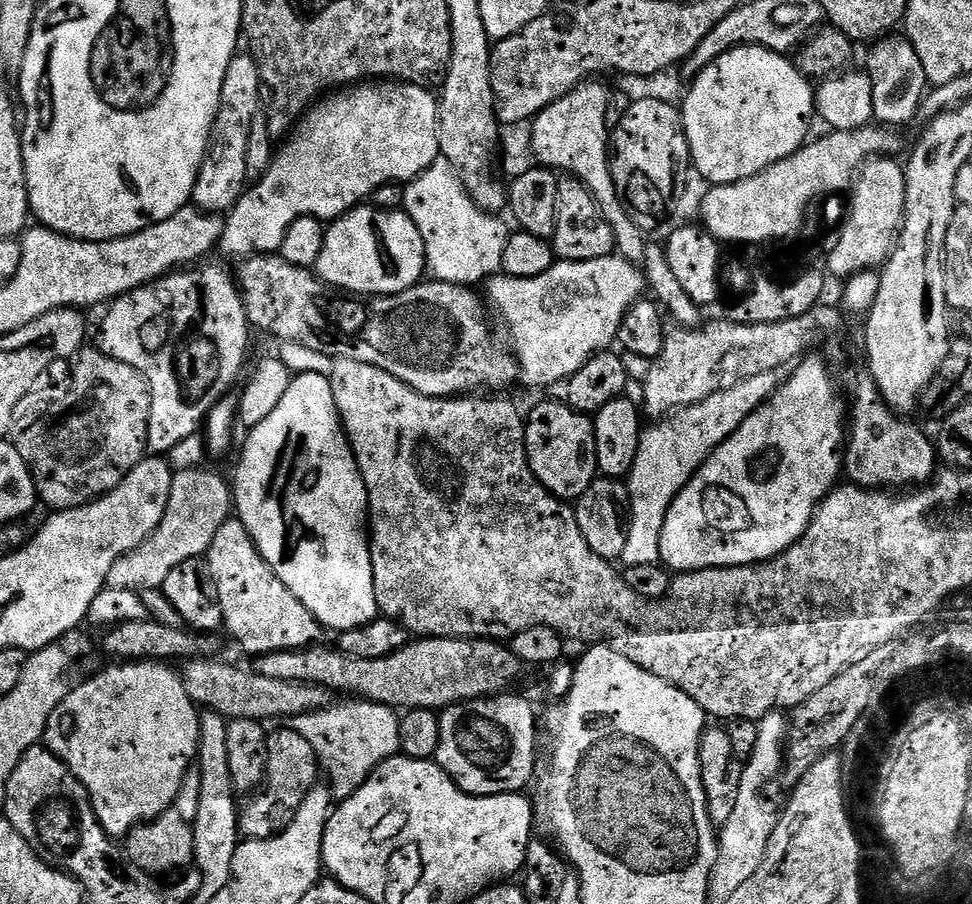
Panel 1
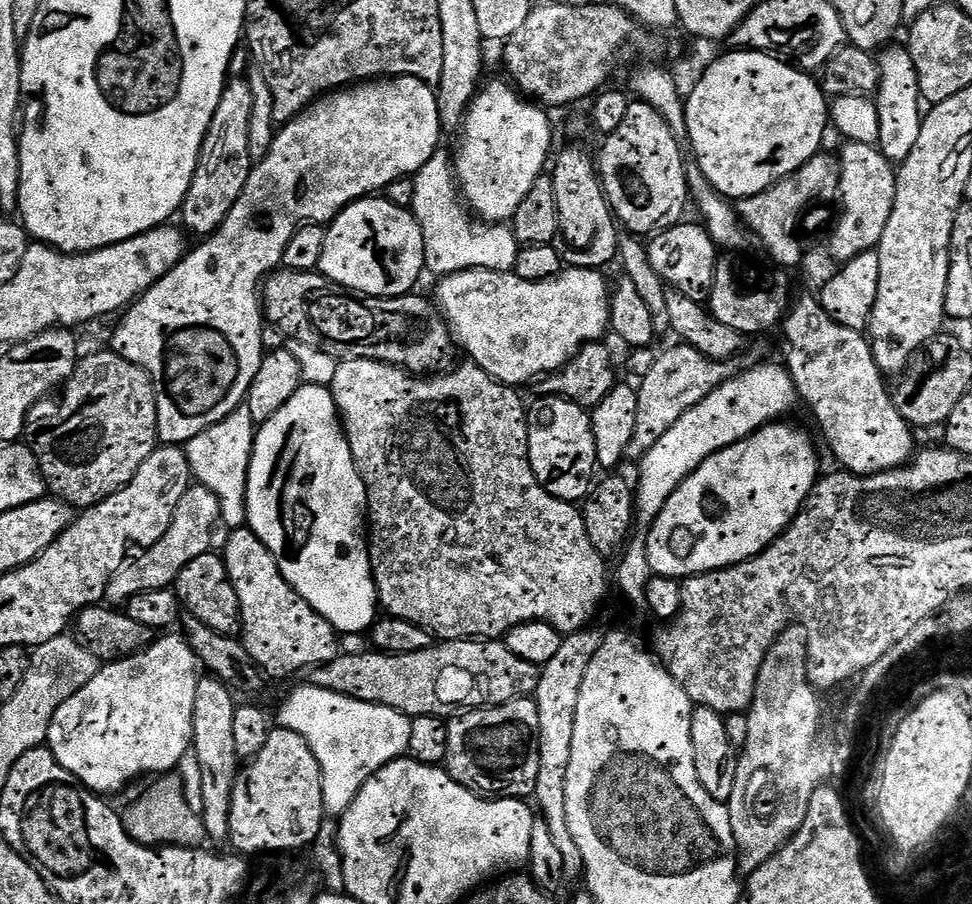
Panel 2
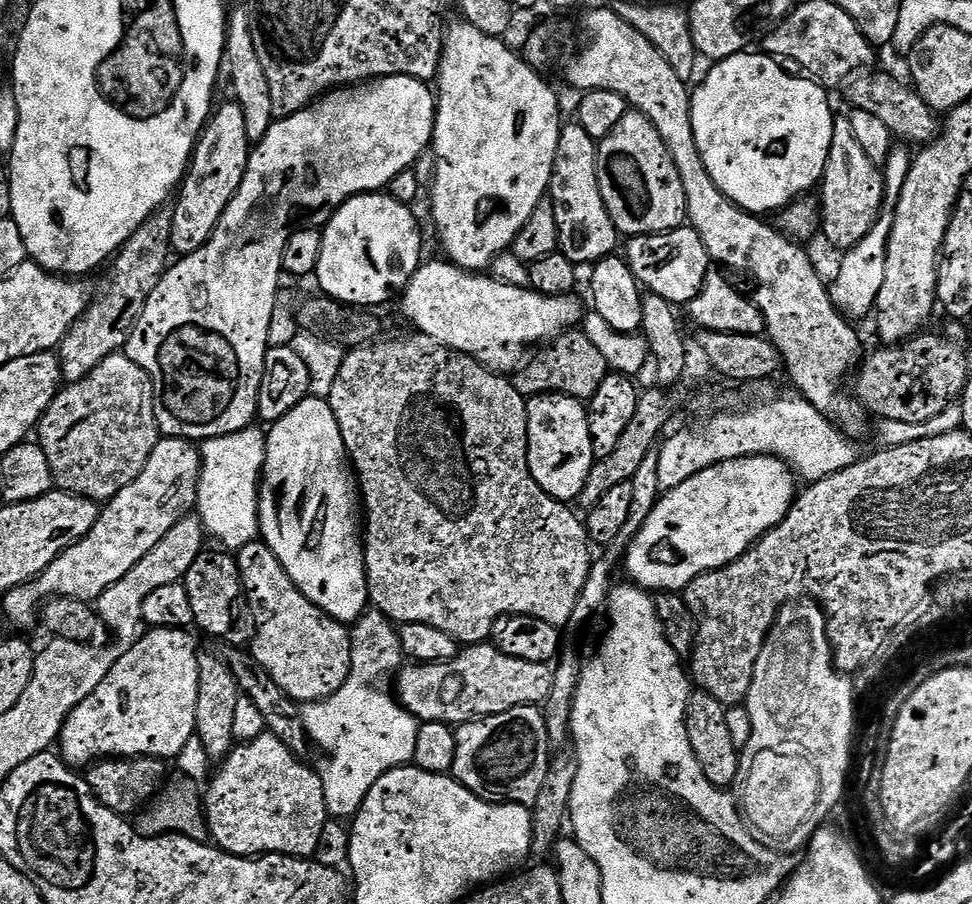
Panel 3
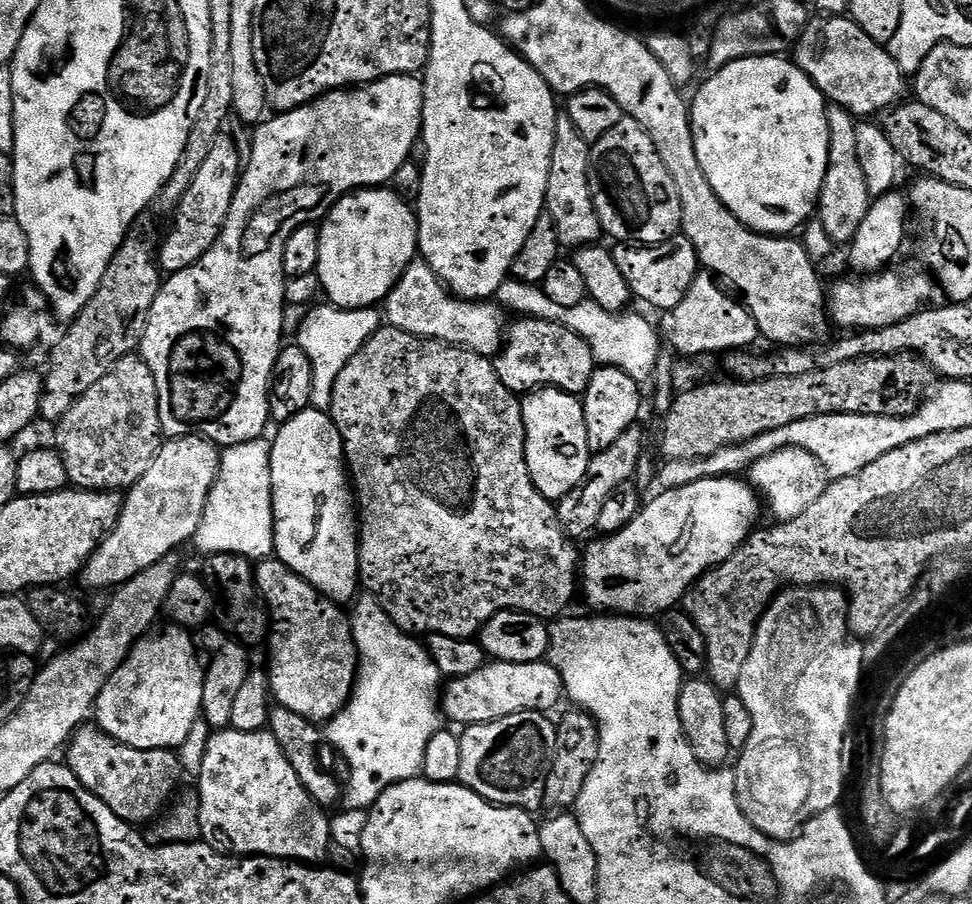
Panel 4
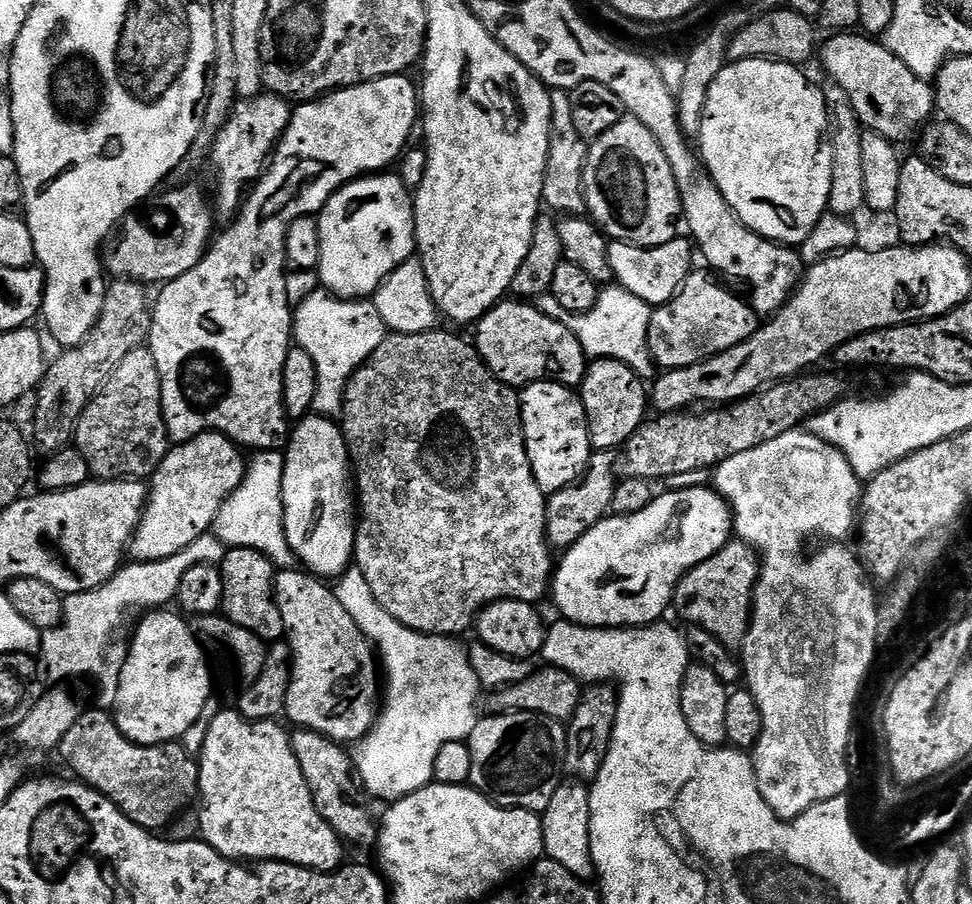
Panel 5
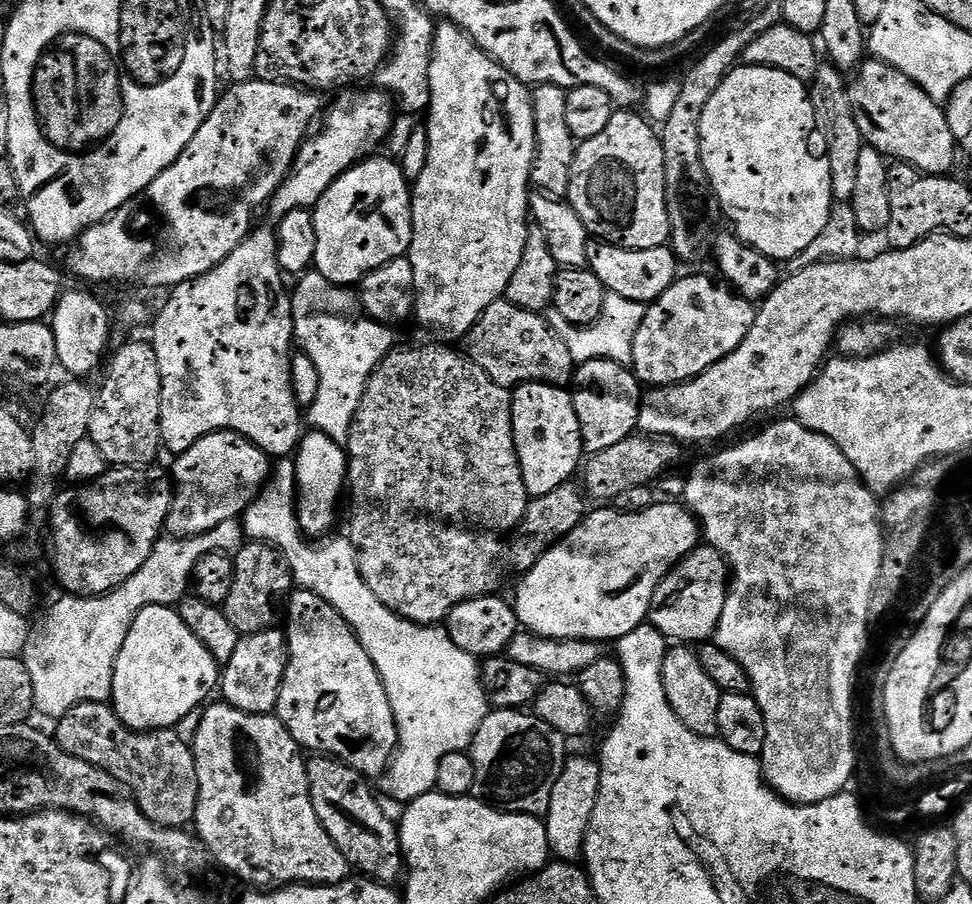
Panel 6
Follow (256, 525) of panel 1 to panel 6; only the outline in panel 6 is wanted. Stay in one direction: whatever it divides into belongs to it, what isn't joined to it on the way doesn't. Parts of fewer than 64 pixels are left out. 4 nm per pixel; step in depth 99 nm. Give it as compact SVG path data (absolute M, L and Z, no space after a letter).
M312 430L301 439L295 453L295 484L298 499L295 501L296 516L305 537L327 537L332 523L336 520L336 507L340 504L340 491L345 491L348 474L348 458L345 449L332 441L329 436Z

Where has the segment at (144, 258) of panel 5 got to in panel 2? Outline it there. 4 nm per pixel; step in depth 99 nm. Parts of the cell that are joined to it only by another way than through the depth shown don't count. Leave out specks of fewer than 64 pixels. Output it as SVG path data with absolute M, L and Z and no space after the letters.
M229 79L222 90L222 98L218 98L218 110L214 110L214 118L210 118L210 126L200 148L198 166L194 170L190 190L178 213L179 219L184 219L183 227L191 235L193 232L194 235L200 236L196 238L207 238L220 229L222 222L226 222L230 210L234 210L234 202L238 202L250 178L254 167L254 161L250 158L252 107L254 96L247 79Z

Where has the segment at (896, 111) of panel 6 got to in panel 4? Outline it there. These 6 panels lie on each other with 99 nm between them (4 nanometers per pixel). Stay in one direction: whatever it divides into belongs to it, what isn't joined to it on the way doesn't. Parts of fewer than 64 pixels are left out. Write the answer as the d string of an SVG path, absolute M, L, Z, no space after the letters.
M824 14L819 18L821 20L809 19L806 30L801 34L795 46L794 63L815 82L818 90L824 95L825 101L831 102L835 107L846 109L857 118L875 117L875 112L883 113L901 103L905 95L903 92L906 74L898 66L898 62L894 62L887 47L874 42L874 38L870 38L870 34L863 32L847 15Z

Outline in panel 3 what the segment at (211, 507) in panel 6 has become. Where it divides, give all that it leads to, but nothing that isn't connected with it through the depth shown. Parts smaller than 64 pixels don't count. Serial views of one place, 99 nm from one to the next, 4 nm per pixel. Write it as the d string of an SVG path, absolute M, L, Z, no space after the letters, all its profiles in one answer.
M162 438L150 454L150 462L130 486L126 486L114 499L101 507L98 522L74 546L67 548L46 570L28 584L18 586L2 598L4 612L12 624L28 628L37 623L42 605L53 596L75 600L99 601L100 595L114 582L126 578L170 530L183 520L189 510L196 508L199 489L201 449L193 441Z

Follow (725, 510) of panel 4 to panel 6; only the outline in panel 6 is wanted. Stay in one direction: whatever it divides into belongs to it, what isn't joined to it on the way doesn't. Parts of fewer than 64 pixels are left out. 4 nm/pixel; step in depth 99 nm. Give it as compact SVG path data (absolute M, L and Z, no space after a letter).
M680 502L668 503L672 504L624 510L628 512L611 512L608 506L597 507L600 508L597 512L589 511L584 521L566 539L540 557L521 579L524 581L517 586L514 599L517 621L537 636L589 642L615 642L640 627L647 621L654 594L666 574L689 556L702 540L702 529L687 507Z

